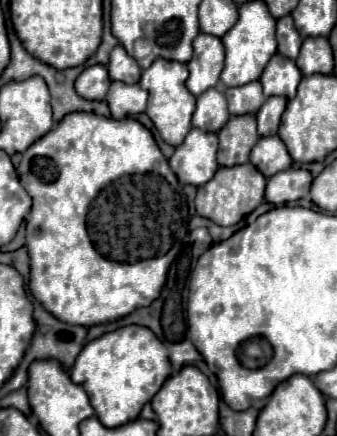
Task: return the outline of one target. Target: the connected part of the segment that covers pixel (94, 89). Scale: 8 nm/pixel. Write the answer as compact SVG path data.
M102 64L88 66L82 70L82 74L76 78L76 92L86 100L104 100L110 86L108 70Z

